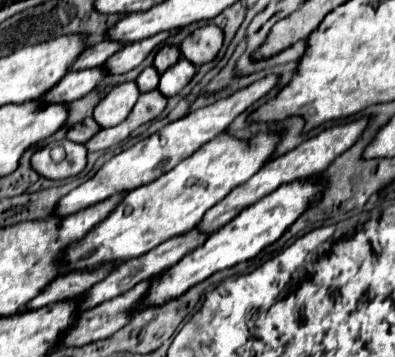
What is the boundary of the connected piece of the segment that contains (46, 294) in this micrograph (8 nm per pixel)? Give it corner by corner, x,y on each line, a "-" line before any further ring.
108,264
94,272
70,272
64,276
56,276
56,280
52,280
52,284
44,288
44,292
40,292
24,306
24,310
38,310
66,298
78,298
80,292
86,292
88,288
92,288
92,284
104,280
112,270
112,264

